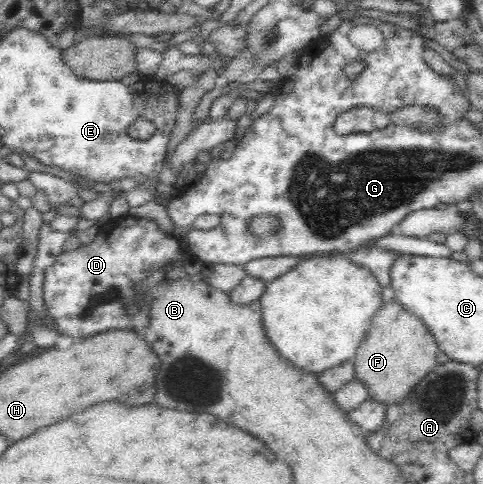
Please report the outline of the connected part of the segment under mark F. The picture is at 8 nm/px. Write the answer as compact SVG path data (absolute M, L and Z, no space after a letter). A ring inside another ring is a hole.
M396 299L383 301L378 311L375 311L371 324L359 343L358 351L354 358L354 378L368 386L369 399L388 405L390 402L400 403L412 391L412 388L437 366L438 344L432 337L432 332L424 322L408 312Z

